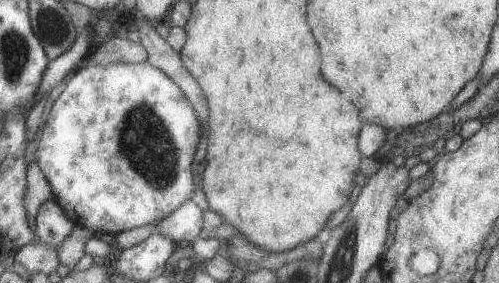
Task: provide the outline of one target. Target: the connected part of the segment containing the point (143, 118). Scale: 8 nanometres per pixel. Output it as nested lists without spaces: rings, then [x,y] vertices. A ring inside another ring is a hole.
[[[148,60],[144,63],[111,63],[108,65],[83,63],[67,78],[65,90],[54,101],[36,149],[35,162],[40,166],[41,172],[48,180],[54,200],[57,201],[67,218],[75,226],[88,228],[96,235],[105,233],[116,236],[120,232],[132,228],[146,224],[156,224],[191,199],[196,188],[193,158],[195,158],[195,152],[197,152],[199,138],[199,118],[197,118],[193,105],[170,76],[167,76],[156,66],[149,64]]]

